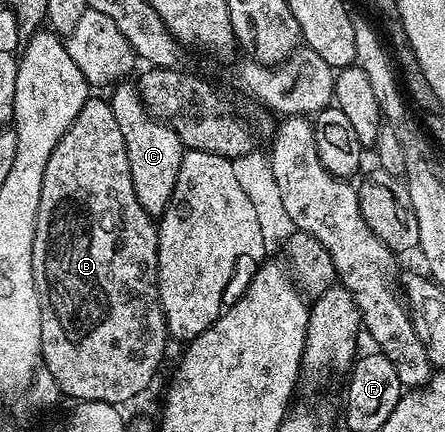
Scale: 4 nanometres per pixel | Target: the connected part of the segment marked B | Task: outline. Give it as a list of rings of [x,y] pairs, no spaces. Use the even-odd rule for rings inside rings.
[[[90,96],[89,102],[83,107],[83,111],[79,111],[79,115],[75,115],[75,119],[71,123],[71,127],[63,135],[63,139],[59,139],[59,143],[55,147],[55,151],[51,151],[51,159],[47,159],[47,171],[43,171],[43,191],[39,195],[39,211],[37,212],[37,226],[35,227],[35,239],[33,240],[33,270],[35,271],[35,283],[37,284],[37,294],[41,297],[41,359],[44,368],[51,374],[57,383],[58,390],[62,394],[65,393],[69,397],[74,397],[74,402],[98,401],[99,403],[107,403],[108,405],[124,406],[124,401],[129,401],[132,397],[137,397],[149,384],[153,381],[153,376],[157,373],[157,364],[161,361],[161,356],[165,353],[165,341],[167,342],[167,330],[165,328],[165,312],[161,306],[161,296],[159,295],[159,287],[157,286],[157,264],[159,263],[159,247],[157,246],[157,230],[158,222],[149,216],[147,211],[143,211],[143,207],[139,203],[139,199],[135,195],[135,183],[131,181],[131,163],[127,155],[127,143],[123,143],[123,131],[119,127],[119,123],[115,123],[115,111],[110,107],[108,100],[103,96]]]

